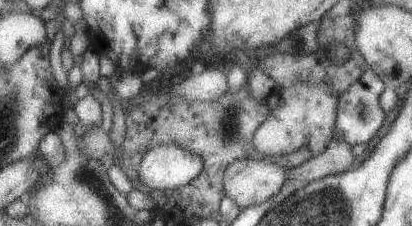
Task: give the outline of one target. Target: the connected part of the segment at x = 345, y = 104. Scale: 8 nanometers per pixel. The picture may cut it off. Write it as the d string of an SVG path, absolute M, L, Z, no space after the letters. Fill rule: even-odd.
M368 68L351 86L338 95L333 139L345 140L347 144L353 146L360 142L368 143L373 136L376 136L375 132L381 128L384 119L383 110L379 106L379 94L383 92L384 87L379 77Z

